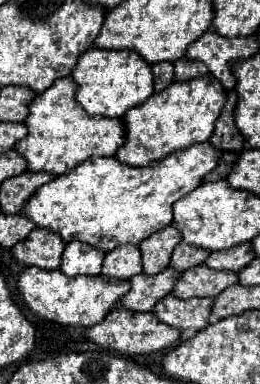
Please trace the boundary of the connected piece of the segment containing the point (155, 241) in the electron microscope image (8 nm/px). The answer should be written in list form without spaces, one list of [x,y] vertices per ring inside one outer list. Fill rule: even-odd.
[[[167,225],[165,229],[147,237],[139,245],[141,255],[143,255],[143,273],[157,275],[163,269],[167,269],[171,261],[171,253],[179,241],[181,241],[181,233],[173,225]]]

